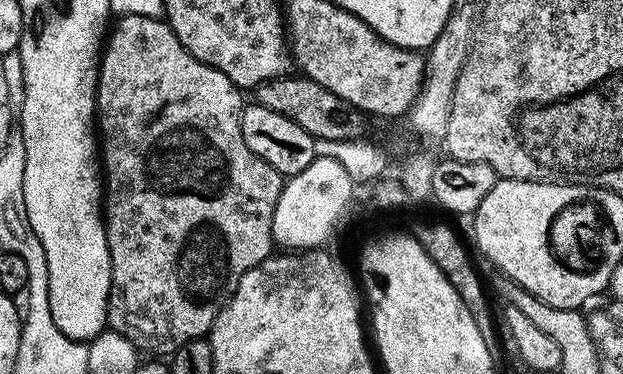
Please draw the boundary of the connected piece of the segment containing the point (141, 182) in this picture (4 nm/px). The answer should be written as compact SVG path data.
M121 16L111 25L102 48L100 74L96 82L96 119L98 136L102 141L102 176L106 181L102 211L112 271L107 327L122 334L122 338L130 341L141 353L153 352L156 355L153 357L168 358L184 344L207 337L213 322L216 321L216 315L223 310L226 301L234 294L242 274L246 274L246 270L258 266L265 258L273 255L274 210L278 206L278 198L286 180L278 170L274 170L274 166L262 162L262 158L258 158L258 154L254 154L250 146L246 146L242 138L242 114L246 100L240 96L243 96L241 89L237 88L234 82L230 82L230 78L222 74L222 70L214 70L214 66L198 62L198 58L194 58L194 54L190 54L186 46L178 42L172 28L163 19L152 16Z

